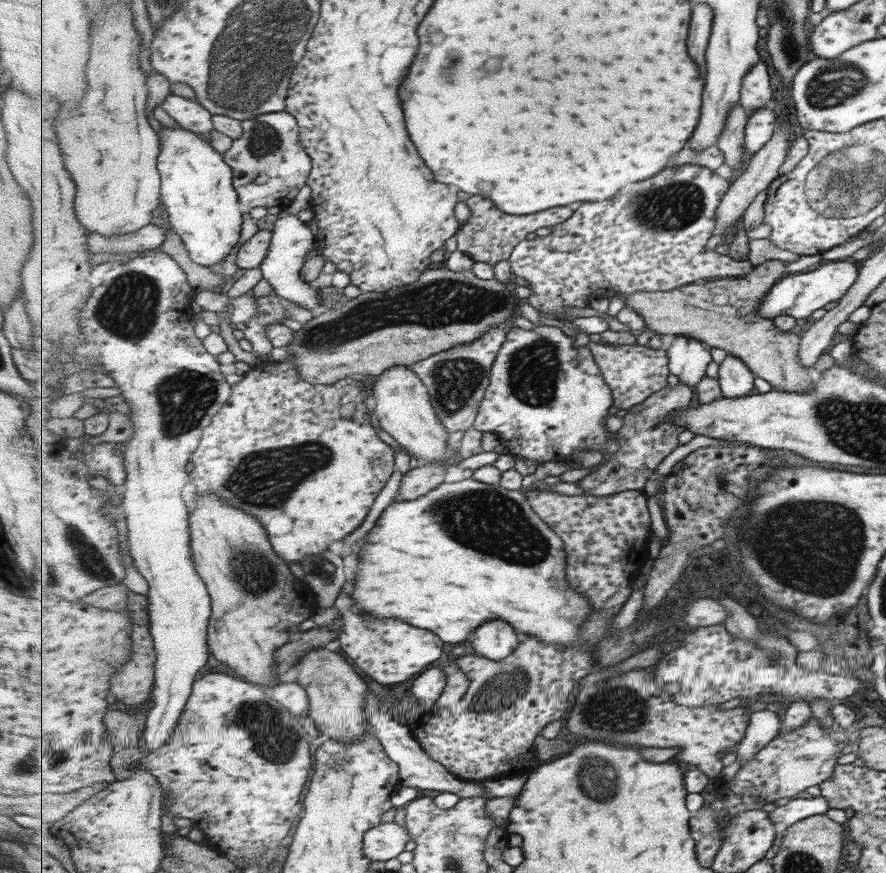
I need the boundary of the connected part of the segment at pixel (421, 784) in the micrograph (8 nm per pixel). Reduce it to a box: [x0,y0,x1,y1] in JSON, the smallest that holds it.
[369,715,495,800]

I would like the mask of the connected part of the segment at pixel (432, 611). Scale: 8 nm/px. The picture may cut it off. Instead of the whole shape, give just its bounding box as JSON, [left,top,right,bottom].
[351,479,592,646]

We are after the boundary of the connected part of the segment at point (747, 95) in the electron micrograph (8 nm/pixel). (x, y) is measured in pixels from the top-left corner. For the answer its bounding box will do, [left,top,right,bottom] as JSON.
[740,61,773,115]

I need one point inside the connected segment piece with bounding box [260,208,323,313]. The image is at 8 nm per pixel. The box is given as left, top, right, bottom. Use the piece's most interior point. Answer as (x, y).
(283, 268)

